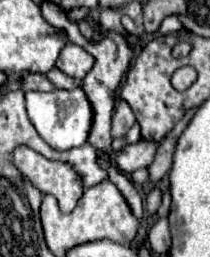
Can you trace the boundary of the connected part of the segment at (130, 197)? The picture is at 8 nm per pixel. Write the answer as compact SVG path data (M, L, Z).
M99 158L99 164L109 172L109 180L121 190L125 202L131 204L133 216L135 216L135 218L141 218L141 216L143 216L143 204L141 204L141 196L139 196L139 192L135 190L133 182L131 182L123 172L119 172L107 158Z

